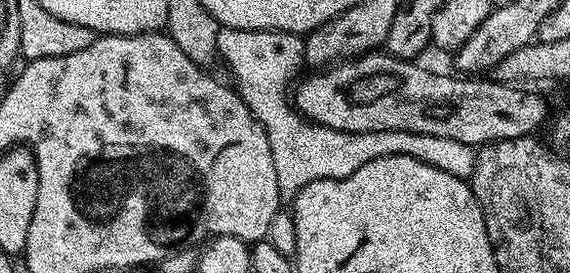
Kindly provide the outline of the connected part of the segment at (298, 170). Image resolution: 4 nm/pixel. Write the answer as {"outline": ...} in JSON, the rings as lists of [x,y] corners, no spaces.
{"outline":[[[221,27],[218,34],[218,50],[220,51],[219,59],[228,63],[228,68],[232,71],[233,78],[236,79],[234,81],[235,87],[241,98],[248,103],[252,117],[266,130],[270,142],[270,154],[274,154],[274,174],[278,178],[281,197],[295,198],[310,182],[341,180],[354,174],[354,170],[366,166],[366,162],[374,162],[378,158],[386,158],[387,156],[418,158],[430,166],[438,166],[438,170],[446,170],[446,174],[454,174],[459,180],[468,180],[474,174],[477,149],[466,142],[454,142],[454,138],[414,134],[406,130],[343,132],[304,119],[290,103],[289,96],[290,85],[297,79],[296,71],[304,64],[304,36],[301,33],[275,32],[274,30],[238,30],[237,28]]]}

